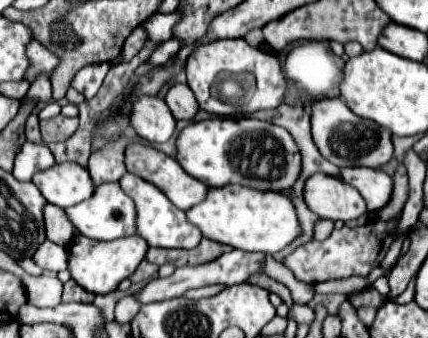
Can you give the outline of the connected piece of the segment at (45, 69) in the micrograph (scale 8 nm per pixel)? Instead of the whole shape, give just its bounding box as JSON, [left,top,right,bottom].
[25,41,61,81]

